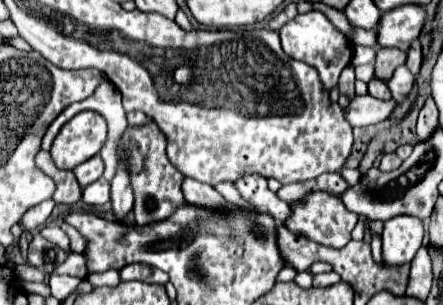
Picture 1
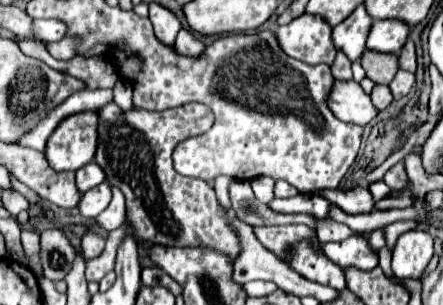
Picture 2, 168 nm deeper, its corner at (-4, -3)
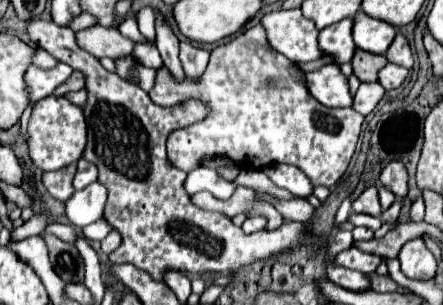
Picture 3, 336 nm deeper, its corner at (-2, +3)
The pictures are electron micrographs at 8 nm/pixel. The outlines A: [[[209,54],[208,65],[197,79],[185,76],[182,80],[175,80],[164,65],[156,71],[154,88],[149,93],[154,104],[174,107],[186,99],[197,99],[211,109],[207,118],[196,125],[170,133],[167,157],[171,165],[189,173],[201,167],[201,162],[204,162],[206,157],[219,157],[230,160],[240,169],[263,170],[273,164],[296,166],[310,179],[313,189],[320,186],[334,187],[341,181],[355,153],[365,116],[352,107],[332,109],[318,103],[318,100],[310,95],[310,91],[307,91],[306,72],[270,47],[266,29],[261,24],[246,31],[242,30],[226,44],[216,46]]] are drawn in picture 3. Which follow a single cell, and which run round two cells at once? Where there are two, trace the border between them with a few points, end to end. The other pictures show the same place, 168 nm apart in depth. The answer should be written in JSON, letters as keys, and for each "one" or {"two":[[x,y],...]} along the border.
{"A":"one"}

